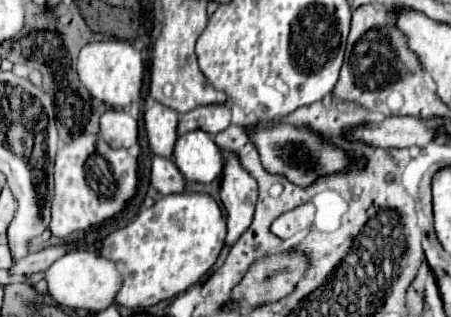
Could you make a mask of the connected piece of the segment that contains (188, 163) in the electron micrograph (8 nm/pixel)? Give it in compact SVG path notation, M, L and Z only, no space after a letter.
M194 130L178 136L174 144L174 164L186 180L212 182L224 168L224 156L210 134Z

